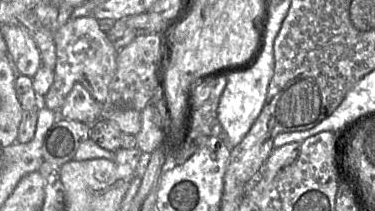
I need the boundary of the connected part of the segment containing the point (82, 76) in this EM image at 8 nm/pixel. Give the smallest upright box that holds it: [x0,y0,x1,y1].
[44,16,118,115]

